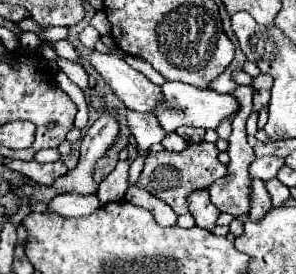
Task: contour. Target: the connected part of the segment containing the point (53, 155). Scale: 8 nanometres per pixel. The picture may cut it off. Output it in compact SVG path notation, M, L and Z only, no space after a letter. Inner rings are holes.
M57 148L43 149L37 152L34 156L34 160L39 163L56 162L61 158L61 155Z

